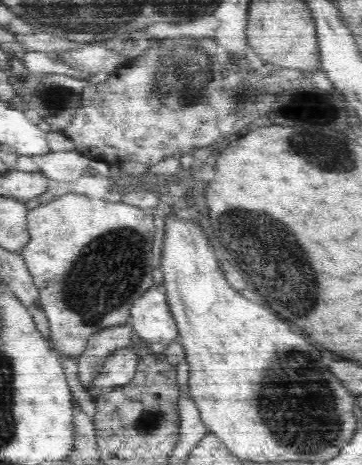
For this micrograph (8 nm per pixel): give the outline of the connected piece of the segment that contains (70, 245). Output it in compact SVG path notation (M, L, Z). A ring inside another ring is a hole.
M68 193L59 196L56 199L40 204L32 210L28 210L26 215L26 226L30 233L30 242L25 250L23 250L22 257L27 262L31 271L31 276L34 279L35 286L39 289L41 294L41 307L45 310L47 320L50 325L50 336L52 337L55 348L63 352L67 356L78 356L85 350L87 339L97 333L98 331L109 329L112 327L119 327L127 325L130 320L130 310L135 302L137 302L143 295L153 289L153 271L143 271L139 265L151 265L151 257L153 257L153 239L155 239L155 227L153 227L153 211L150 209L141 209L136 205L125 205L121 202L107 201L103 198L89 198L84 194Z

